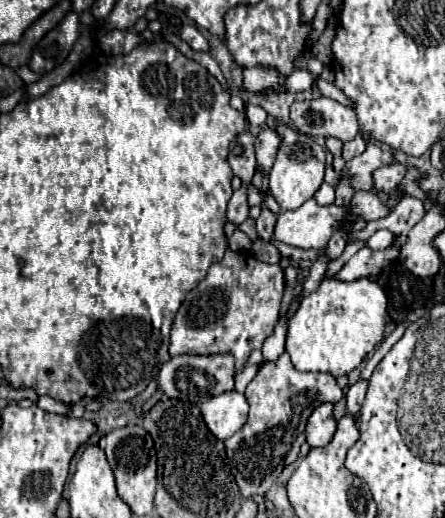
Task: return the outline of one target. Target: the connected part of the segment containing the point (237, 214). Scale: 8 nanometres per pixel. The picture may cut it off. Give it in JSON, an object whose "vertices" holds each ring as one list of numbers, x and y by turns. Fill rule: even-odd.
{"vertices":[[243,183,241,189,237,189,229,201,227,209,227,219,235,225,243,223,249,217,249,205,247,205,247,185]]}

